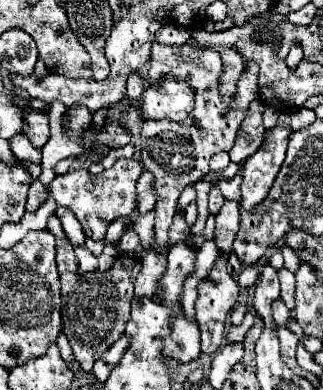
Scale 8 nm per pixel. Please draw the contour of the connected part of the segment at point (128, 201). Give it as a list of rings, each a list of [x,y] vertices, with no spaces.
[[[119,158],[113,168],[103,170],[101,174],[91,174],[87,170],[75,170],[75,172],[55,176],[49,190],[59,206],[65,206],[75,214],[75,218],[83,226],[85,236],[89,236],[91,240],[103,240],[109,222],[129,216],[137,208],[135,184],[141,172],[143,172],[143,166],[137,160]]]

